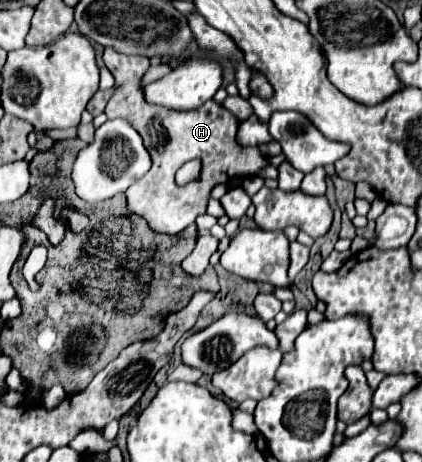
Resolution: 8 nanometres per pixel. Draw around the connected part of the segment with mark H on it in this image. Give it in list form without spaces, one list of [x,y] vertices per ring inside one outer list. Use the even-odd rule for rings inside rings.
[[[107,47],[103,59],[117,83],[117,91],[107,103],[105,113],[109,119],[117,119],[117,117],[129,119],[133,129],[137,129],[137,133],[143,137],[145,149],[149,151],[153,161],[147,175],[143,175],[137,183],[133,183],[127,189],[125,193],[127,209],[133,211],[135,215],[145,217],[145,221],[155,233],[167,233],[167,235],[181,233],[185,227],[189,227],[195,221],[199,213],[205,213],[207,199],[213,185],[227,183],[233,177],[251,177],[261,167],[267,165],[267,159],[259,153],[257,147],[241,147],[235,141],[239,121],[223,105],[209,101],[195,111],[165,111],[163,107],[153,107],[145,103],[139,85],[139,79],[149,67],[147,57],[121,55],[111,47]],[[195,157],[201,157],[203,161],[201,181],[195,181],[185,187],[177,187],[175,183],[177,169]]]

